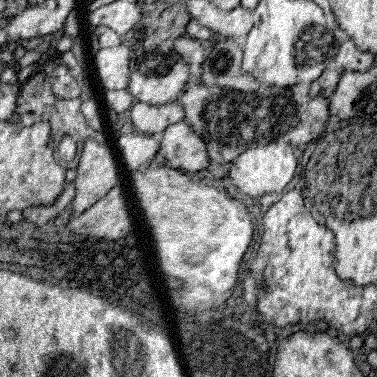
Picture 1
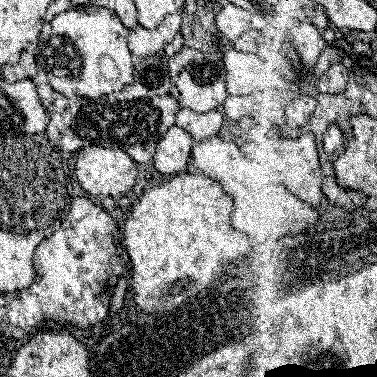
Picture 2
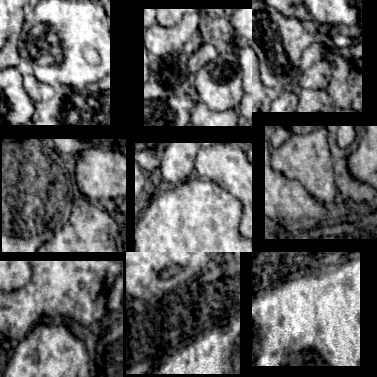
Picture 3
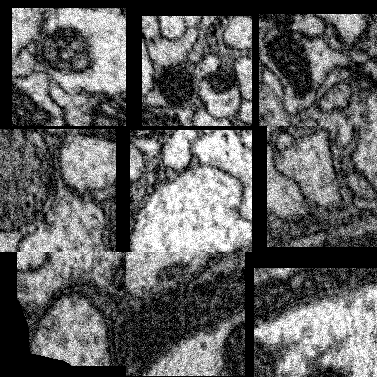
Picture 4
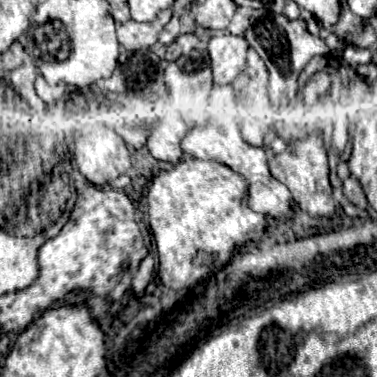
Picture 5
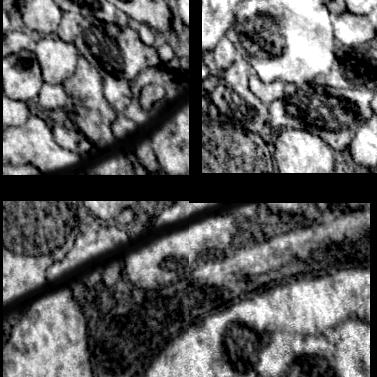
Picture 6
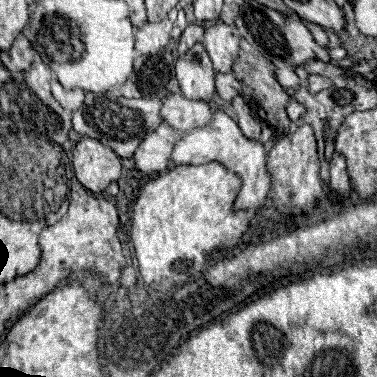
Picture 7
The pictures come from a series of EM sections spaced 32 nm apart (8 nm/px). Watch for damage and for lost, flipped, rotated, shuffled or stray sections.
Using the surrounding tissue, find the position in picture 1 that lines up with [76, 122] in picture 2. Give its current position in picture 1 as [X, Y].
[297, 112]

